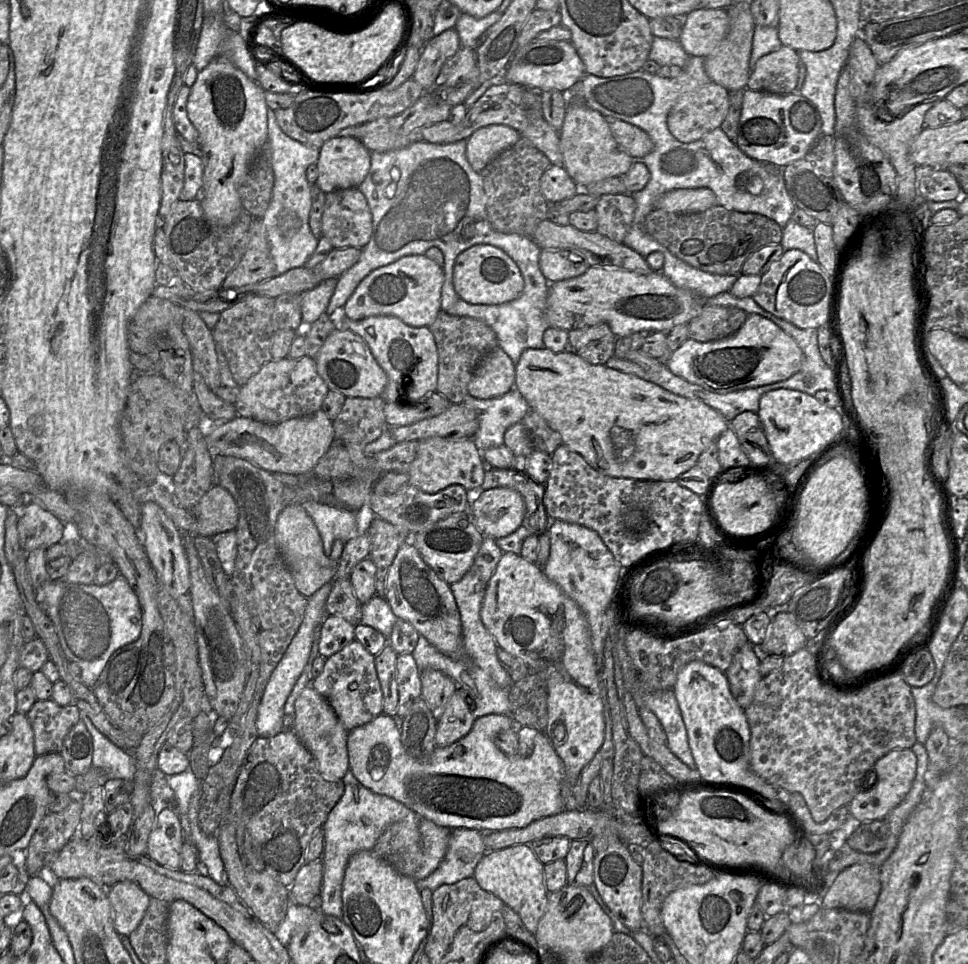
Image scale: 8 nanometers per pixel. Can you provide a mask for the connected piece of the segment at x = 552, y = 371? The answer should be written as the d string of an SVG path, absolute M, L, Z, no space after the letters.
M546 347L524 350L519 361L515 365L514 387L527 401L530 409L539 413L553 430L560 433L562 444L580 454L594 469L611 477L624 477L637 480L674 481L681 474L694 467L698 462L699 456L711 445L711 443L716 442L719 436L729 427L729 423L718 411L699 400L688 399L673 394L657 384L639 378L633 374L609 368L605 364L591 364L580 357L576 351L573 351L572 349L566 349L561 352L554 352Z

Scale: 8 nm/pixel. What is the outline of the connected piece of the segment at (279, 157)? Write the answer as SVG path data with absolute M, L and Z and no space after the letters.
M270 108L267 112L267 125L267 146L274 172L274 186L269 207L262 219L276 275L281 275L291 269L304 267L319 243L309 224L313 184L308 182L306 171L311 164L317 163L320 149L306 146L287 136L278 125L275 111Z

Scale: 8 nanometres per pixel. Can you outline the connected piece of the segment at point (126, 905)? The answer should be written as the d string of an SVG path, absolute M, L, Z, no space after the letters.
M122 881L108 889L108 896L113 913L114 927L118 934L129 936L140 924L150 904L150 896L136 883Z

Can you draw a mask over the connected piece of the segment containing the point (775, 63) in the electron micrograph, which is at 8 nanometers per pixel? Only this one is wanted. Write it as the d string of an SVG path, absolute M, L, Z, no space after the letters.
M783 45L756 62L747 88L775 95L794 93L799 78L800 61L798 51Z

